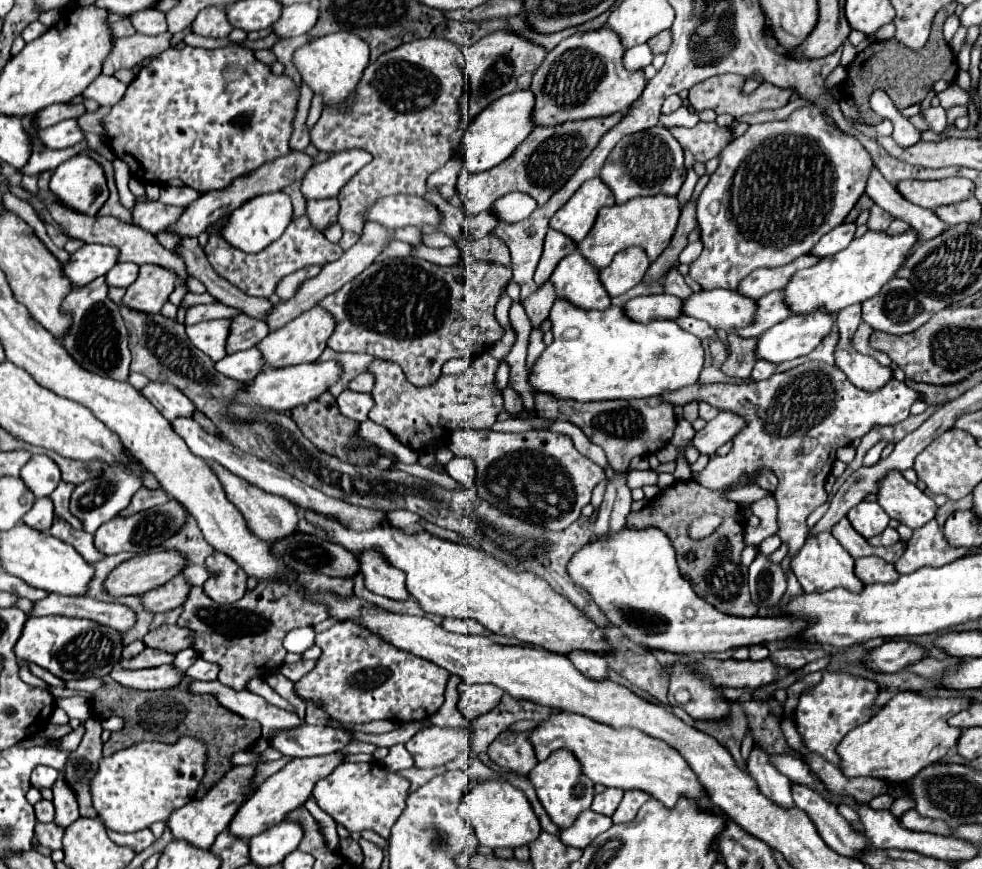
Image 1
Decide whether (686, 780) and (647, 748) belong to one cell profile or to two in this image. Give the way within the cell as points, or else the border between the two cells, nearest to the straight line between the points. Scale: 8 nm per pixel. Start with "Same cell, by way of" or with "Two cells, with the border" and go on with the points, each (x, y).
Same cell, by way of (683, 782)

